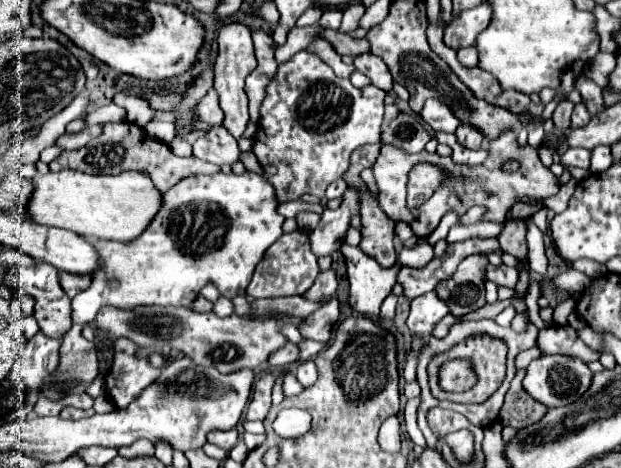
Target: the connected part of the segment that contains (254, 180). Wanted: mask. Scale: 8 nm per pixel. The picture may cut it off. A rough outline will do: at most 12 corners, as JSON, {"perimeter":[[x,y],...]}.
{"perimeter":[[256,173],[192,175],[146,231],[94,241],[72,321],[246,295],[282,235]]}

